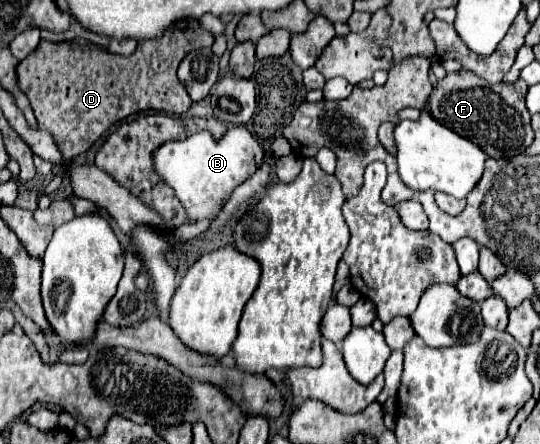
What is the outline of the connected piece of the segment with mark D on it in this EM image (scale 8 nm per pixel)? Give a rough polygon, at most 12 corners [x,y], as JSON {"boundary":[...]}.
{"boundary":[[190,18],[130,56],[40,40],[20,90],[64,160],[132,112],[184,114]]}

